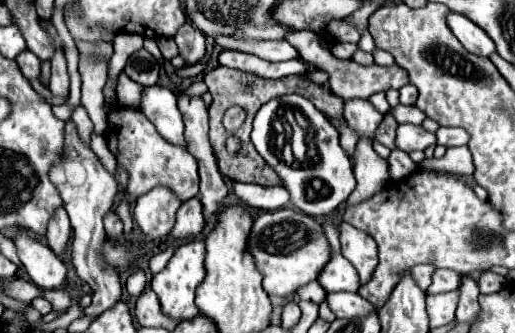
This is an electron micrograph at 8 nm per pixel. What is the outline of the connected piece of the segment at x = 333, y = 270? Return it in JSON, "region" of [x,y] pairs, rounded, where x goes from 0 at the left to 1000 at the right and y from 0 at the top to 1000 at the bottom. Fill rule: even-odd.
{"region":[[[627,670],[631,718],[639,724],[643,766],[631,790],[631,808],[623,808],[616,844],[635,880],[647,874],[693,874],[697,868],[697,832],[685,796],[662,766],[662,730],[658,730],[658,682],[643,670]]]}

